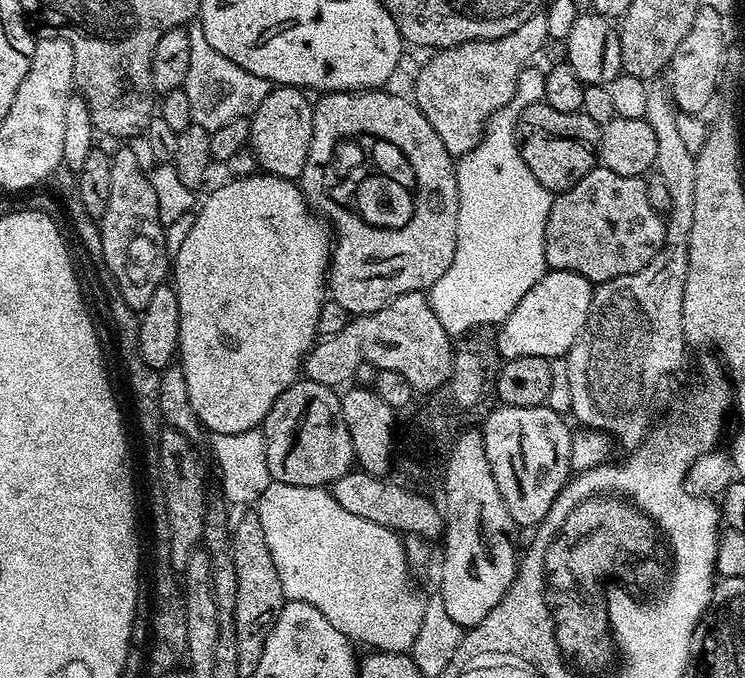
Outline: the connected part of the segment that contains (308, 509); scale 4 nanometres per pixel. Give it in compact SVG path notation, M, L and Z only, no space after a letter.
M272 482L269 488L261 494L254 511L262 522L262 534L266 534L266 546L270 546L270 558L274 558L274 570L278 570L278 582L282 582L285 601L310 602L310 606L314 606L314 610L322 610L322 614L326 614L326 622L330 622L330 626L334 626L334 630L338 630L357 645L369 644L367 647L377 652L411 653L414 638L418 638L418 629L422 626L425 597L419 596L415 586L412 585L411 571L413 569L410 567L408 556L404 550L404 541L395 531L375 522L368 522L364 518L358 518L355 514L350 514L345 507L338 504L327 487L311 488L310 486L290 486Z

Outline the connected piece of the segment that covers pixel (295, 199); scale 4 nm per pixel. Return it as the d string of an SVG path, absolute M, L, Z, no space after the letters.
M253 174L242 178L232 178L229 184L216 188L199 205L190 232L182 243L182 248L174 255L174 287L180 311L180 347L178 363L186 374L186 390L190 390L190 406L194 406L201 425L209 433L238 434L239 431L259 429L268 416L272 403L284 393L301 375L305 356L313 344L317 343L318 312L326 299L326 277L332 255L333 237L327 223L310 207L296 180L281 176Z

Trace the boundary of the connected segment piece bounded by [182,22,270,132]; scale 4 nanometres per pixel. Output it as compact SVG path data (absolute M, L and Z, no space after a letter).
M193 22L186 29L190 42L190 66L182 89L190 100L192 123L213 132L218 126L226 126L226 122L234 122L234 118L251 117L262 98L266 98L269 81L250 74L250 70L242 70L242 66L230 62L230 58L222 58L222 54L206 42L200 23Z

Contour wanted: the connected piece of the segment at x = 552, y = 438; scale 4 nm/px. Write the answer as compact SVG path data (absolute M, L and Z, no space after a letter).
M496 406L482 420L486 458L506 502L510 518L521 529L535 529L549 519L556 499L570 479L572 433L567 419L547 406Z

